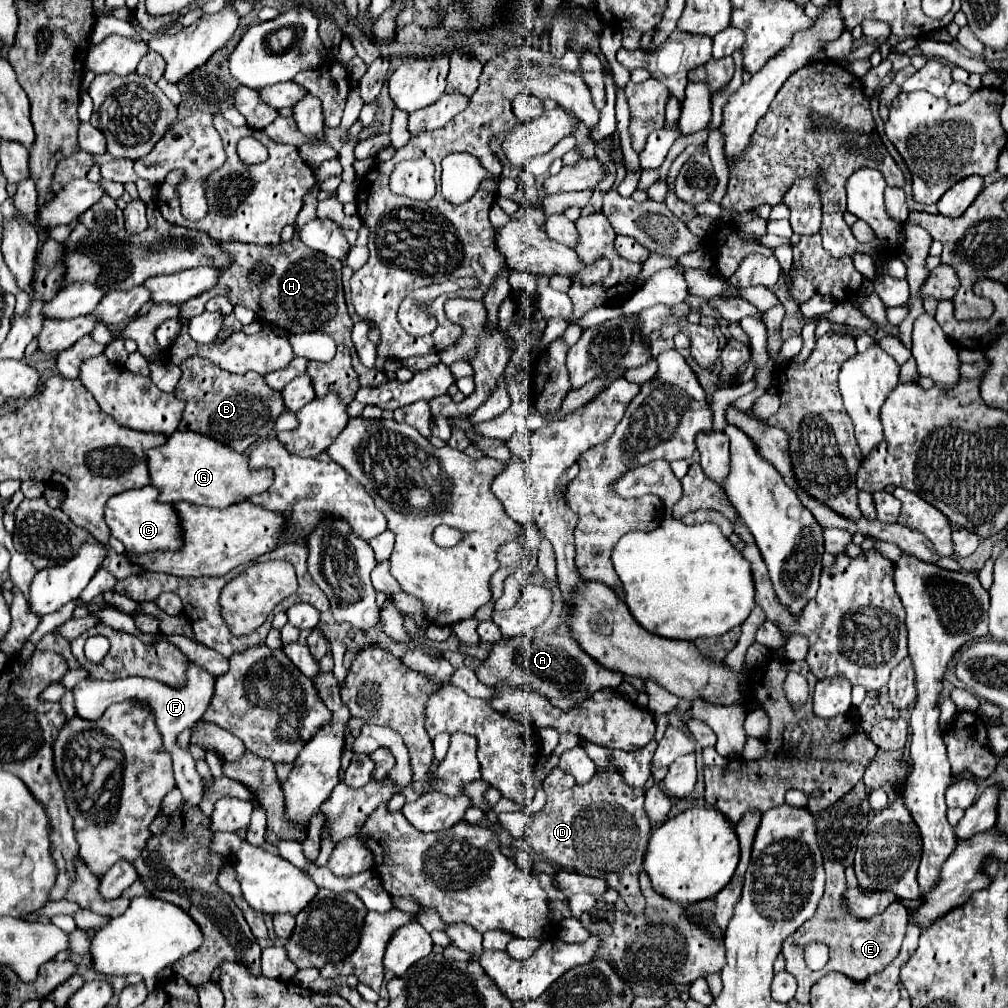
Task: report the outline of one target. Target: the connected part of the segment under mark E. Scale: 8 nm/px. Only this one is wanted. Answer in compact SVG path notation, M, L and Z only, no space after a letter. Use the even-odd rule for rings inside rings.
M825 861L825 873L827 873L827 885L825 885L825 897L819 901L817 911L811 919L807 919L791 937L785 939L783 943L783 955L787 959L787 971L797 979L799 989L795 993L795 999L799 1003L809 1003L809 991L813 983L817 983L825 973L829 971L839 971L851 977L853 981L865 981L871 973L881 971L891 957L895 957L897 947L901 947L901 941L905 937L905 925L907 925L907 909L905 905L897 899L893 901L881 915L875 915L873 919L861 917L853 919L845 907L835 907L835 899L829 901L829 895L833 893L845 893L847 883L845 883L845 867L839 861ZM813 941L821 941L829 947L829 963L821 971L811 971L805 965L805 947Z

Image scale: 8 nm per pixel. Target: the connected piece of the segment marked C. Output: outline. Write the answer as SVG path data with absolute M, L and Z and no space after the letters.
M149 485L133 491L125 491L121 495L115 495L109 499L105 507L105 523L111 529L111 535L119 539L125 545L125 551L129 555L137 553L153 553L153 551L181 551L181 545L185 545L183 539L183 527L179 523L179 517L169 503L157 501L159 491Z

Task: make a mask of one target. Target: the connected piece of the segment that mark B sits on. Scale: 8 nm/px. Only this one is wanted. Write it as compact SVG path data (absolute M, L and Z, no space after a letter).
M189 357L185 363L181 363L181 379L175 387L175 395L185 401L185 411L183 411L183 419L179 423L181 431L199 431L203 435L209 435L213 439L217 439L219 443L225 443L229 447L233 447L235 451L247 451L249 445L253 445L259 439L265 439L275 425L275 419L285 411L285 403L281 399L279 391L273 391L267 383L265 377L259 373L245 373L245 375L235 375L229 373L201 357Z

